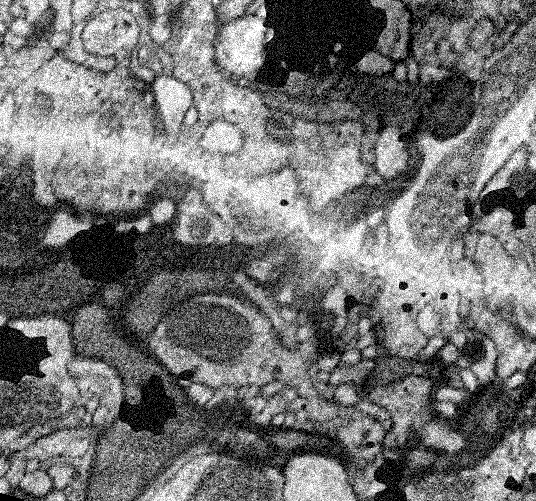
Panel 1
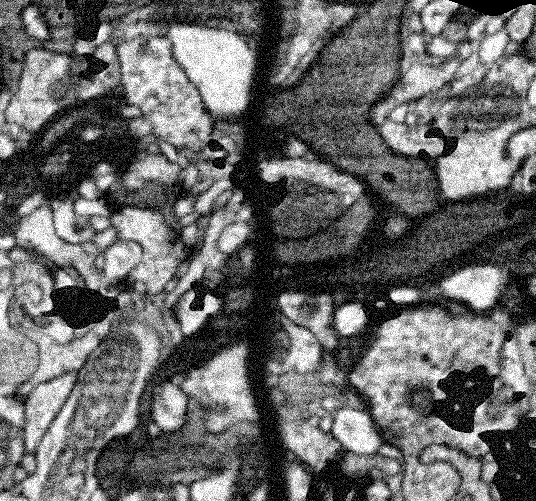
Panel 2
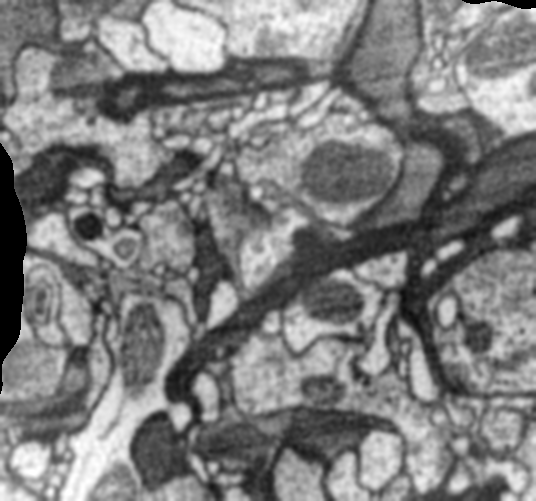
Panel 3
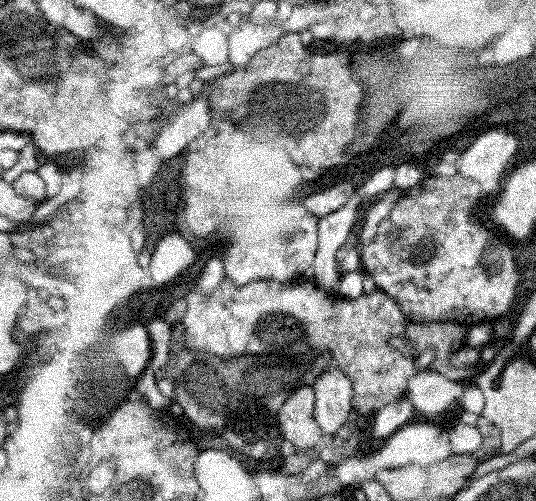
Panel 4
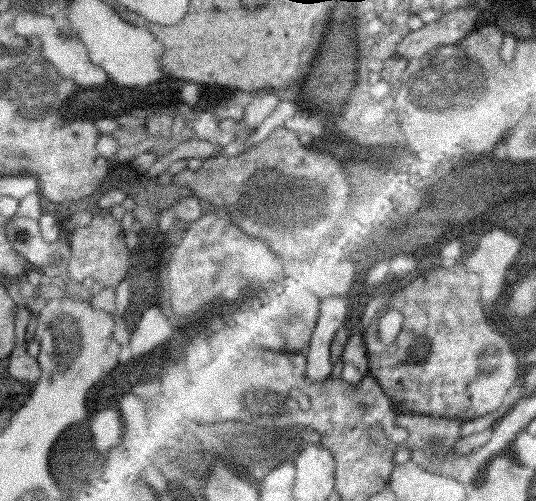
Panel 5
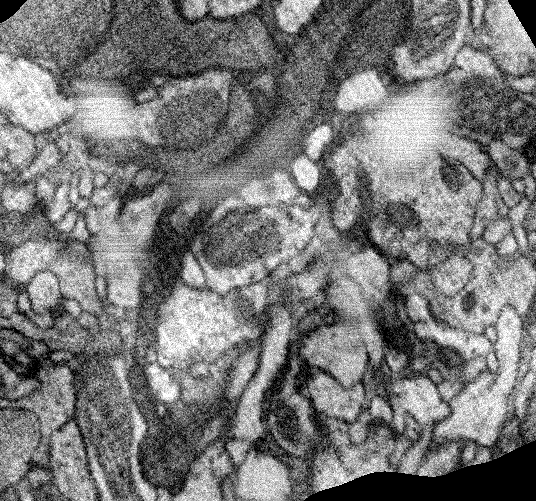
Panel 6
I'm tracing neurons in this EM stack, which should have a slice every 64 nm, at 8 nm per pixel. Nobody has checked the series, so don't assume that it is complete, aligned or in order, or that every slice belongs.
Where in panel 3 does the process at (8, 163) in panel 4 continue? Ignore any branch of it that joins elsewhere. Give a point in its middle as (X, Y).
(73, 197)

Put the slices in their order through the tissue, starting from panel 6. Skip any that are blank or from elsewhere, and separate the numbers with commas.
6, 2, 1, 3, 5, 4

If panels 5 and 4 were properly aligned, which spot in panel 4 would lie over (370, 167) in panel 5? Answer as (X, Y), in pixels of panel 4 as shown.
(370, 64)

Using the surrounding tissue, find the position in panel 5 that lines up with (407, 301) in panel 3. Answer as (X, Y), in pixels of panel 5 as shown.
(349, 315)

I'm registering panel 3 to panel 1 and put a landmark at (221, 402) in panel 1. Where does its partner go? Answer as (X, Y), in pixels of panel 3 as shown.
(315, 106)

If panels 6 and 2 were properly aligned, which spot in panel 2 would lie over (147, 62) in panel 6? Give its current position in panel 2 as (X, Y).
(299, 135)

